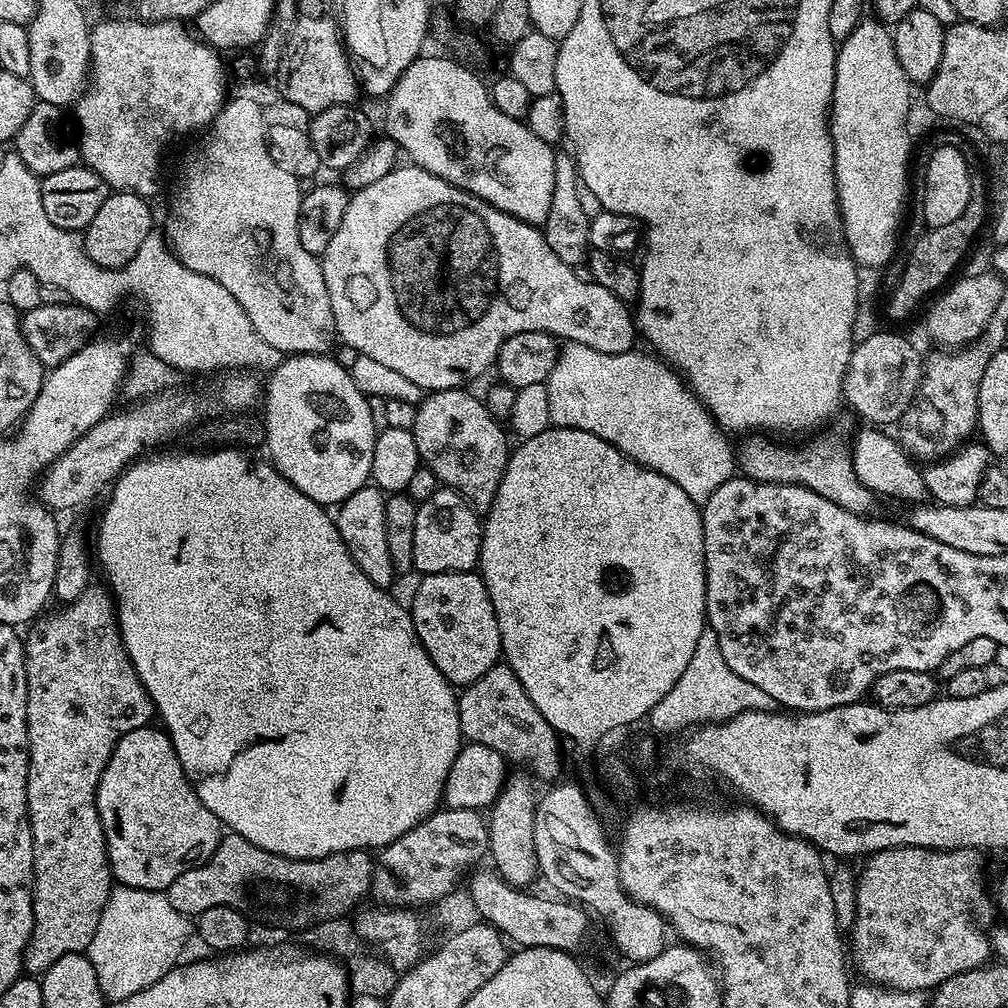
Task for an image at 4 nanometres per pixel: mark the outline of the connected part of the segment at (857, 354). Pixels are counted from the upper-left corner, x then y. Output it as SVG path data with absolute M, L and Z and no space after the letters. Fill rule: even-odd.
M877 330L870 338L859 341L853 347L844 375L843 397L845 399L854 398L854 410L865 419L865 423L882 428L889 427L888 424L895 425L899 423L902 414L916 396L920 387L923 365L923 354L921 356L919 350L906 337L894 332Z

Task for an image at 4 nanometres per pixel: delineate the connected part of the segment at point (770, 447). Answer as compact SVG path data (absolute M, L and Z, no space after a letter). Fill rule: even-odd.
M752 434L741 448L738 448L738 468L749 480L767 484L797 484L822 494L830 502L842 506L859 516L868 516L871 508L878 503L877 497L860 483L856 471L852 469L852 453L849 445L843 444L836 436L816 434L801 448L779 448L775 439ZM744 471L744 472L743 472Z

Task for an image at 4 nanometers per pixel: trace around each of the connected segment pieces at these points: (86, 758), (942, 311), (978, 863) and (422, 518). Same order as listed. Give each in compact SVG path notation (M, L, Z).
M89 586L76 601L72 603L65 603L60 609L61 612L49 611L47 614L41 614L36 617L35 620L31 621L30 627L27 629L26 635L23 637L24 641L24 665L26 666L26 682L28 683L28 689L26 690L26 722L28 723L28 821L30 822L30 830L32 831L32 841L34 842L34 866L32 867L32 909L34 910L34 926L32 927L32 933L28 939L28 945L24 951L24 966L23 971L27 975L34 976L37 978L43 977L46 970L50 970L50 966L54 966L54 962L58 962L58 958L62 958L66 954L74 954L75 952L87 953L90 942L94 938L94 930L98 930L98 918L102 918L102 910L106 906L106 902L110 898L114 887L114 881L112 879L112 868L108 865L108 851L106 850L106 838L104 837L104 831L102 830L102 822L100 821L100 815L96 809L96 791L98 790L98 782L102 778L102 770L106 770L106 762L110 758L110 754L114 750L114 746L119 742L122 737L126 734L130 734L130 730L138 730L139 728L149 727L154 720L154 709L152 707L152 699L150 694L146 690L146 686L142 686L142 682L138 678L138 674L134 670L134 666L130 662L130 658L126 654L126 646L122 642L120 637L120 624L116 621L116 609L114 607L114 597L107 587L101 586L101 588L95 588L95 586Z
M988 270L978 273L977 276L964 276L958 280L949 283L931 301L932 309L928 312L928 336L936 346L944 350L965 347L984 335L988 330L990 318L994 318L994 310L998 310L998 302L1002 302L1002 294L1006 290L1005 281Z
M887 848L881 852L871 853L863 861L864 869L856 880L856 917L852 920L852 944L850 940L850 960L861 972L867 983L881 988L897 988L903 992L927 993L935 990L946 978L954 978L954 974L962 974L966 970L980 968L990 960L990 936L987 931L976 925L976 919L993 911L994 904L990 899L990 892L984 889L984 860L975 848Z
M438 490L417 507L414 522L414 562L417 573L429 576L439 572L471 572L480 558L482 520L460 493Z

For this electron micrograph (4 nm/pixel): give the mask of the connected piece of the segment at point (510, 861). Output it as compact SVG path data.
M509 771L508 776L504 780L502 790L498 794L496 801L492 803L490 815L487 817L488 851L490 860L496 863L494 865L495 871L505 882L521 890L527 889L529 887L528 883L534 878L537 879L538 876L536 847L534 846L534 826L536 825L536 814L538 811L538 791L536 792L536 787L538 787L538 784L527 771L524 772Z

